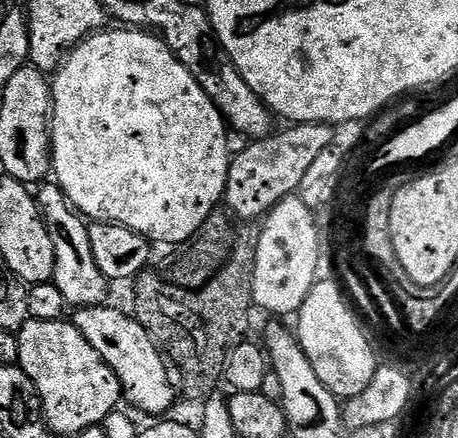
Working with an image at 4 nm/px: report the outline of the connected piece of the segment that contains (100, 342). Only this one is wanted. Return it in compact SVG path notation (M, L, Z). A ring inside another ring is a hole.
M105 304L79 308L74 312L72 322L92 348L104 358L105 364L118 375L123 399L148 414L163 417L169 413L167 411L173 406L175 398L178 398L176 389L169 382L169 365L146 328L133 315L111 306Z

